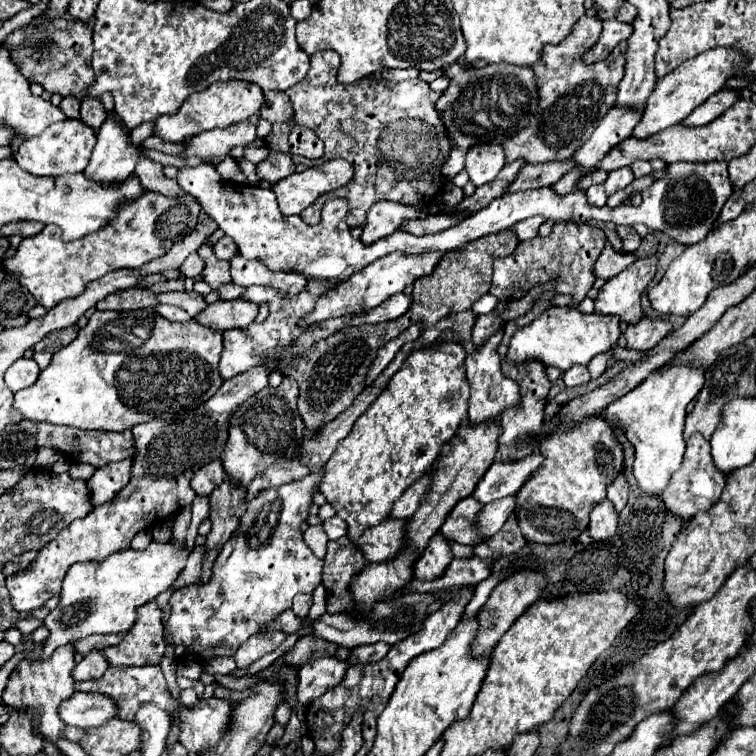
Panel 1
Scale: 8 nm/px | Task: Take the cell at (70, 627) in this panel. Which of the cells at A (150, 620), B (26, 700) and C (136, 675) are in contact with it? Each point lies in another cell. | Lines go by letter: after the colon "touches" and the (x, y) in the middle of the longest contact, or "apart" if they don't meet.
A: touches (136, 614)
B: touches (53, 652)
C: apart

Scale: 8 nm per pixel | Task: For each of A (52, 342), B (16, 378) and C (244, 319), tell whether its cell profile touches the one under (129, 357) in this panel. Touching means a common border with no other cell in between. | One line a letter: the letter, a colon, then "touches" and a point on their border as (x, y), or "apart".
A: touches (68, 343)
B: touches (29, 385)
C: touches (207, 327)

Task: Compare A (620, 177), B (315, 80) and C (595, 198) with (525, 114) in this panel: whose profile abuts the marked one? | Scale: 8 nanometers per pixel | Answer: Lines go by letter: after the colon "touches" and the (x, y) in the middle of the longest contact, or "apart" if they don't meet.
A: apart
B: touches (447, 137)
C: apart

